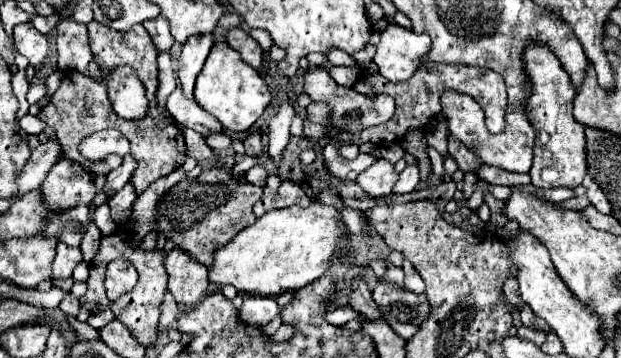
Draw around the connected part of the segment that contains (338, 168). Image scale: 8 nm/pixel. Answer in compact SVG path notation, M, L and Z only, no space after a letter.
M327 144L323 148L323 162L325 168L329 170L329 176L335 176L339 180L355 180L365 168L369 168L377 158L369 154L359 154L355 160L345 160L337 154L335 144Z

